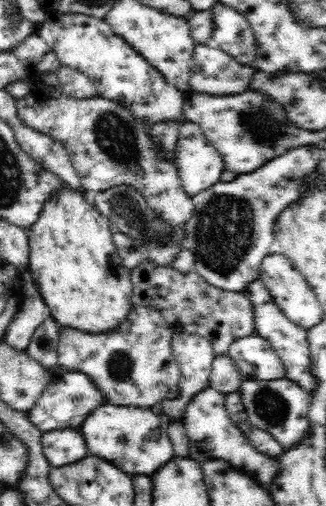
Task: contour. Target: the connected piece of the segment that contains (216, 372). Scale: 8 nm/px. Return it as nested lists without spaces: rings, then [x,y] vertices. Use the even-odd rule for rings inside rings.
[[[215,355],[209,375],[209,387],[230,394],[239,391],[244,379],[241,369],[229,355]]]

